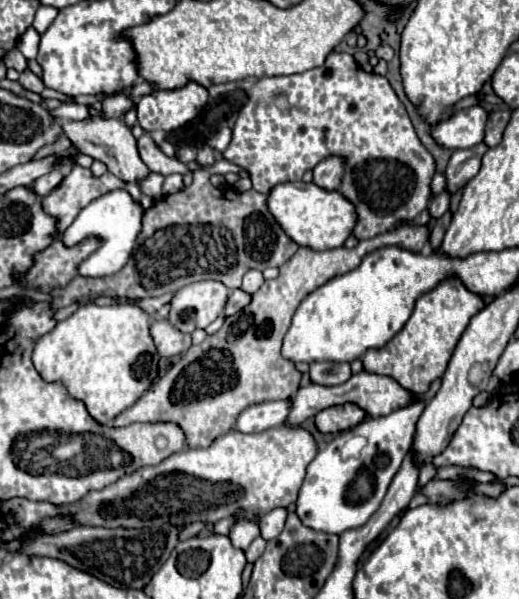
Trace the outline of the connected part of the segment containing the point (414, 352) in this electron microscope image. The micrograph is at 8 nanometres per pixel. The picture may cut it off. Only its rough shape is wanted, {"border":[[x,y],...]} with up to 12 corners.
{"border":[[458,276],[416,300],[364,370],[424,394],[484,308]]}

